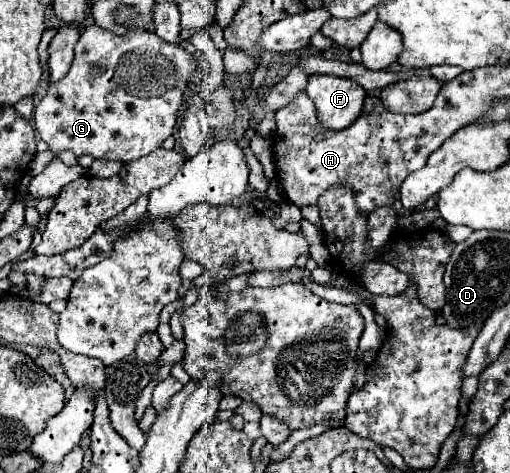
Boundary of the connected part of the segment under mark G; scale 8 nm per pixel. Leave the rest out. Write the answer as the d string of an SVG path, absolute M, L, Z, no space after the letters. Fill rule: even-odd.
M97 25L87 27L75 45L75 59L69 73L61 81L51 83L47 95L35 107L33 125L53 153L71 149L77 157L93 155L95 159L113 159L121 163L135 161L159 149L161 143L173 133L187 81L191 73L199 69L197 61L199 59L189 55L183 47L165 43L163 39L157 39L155 33L145 29L115 35Z

